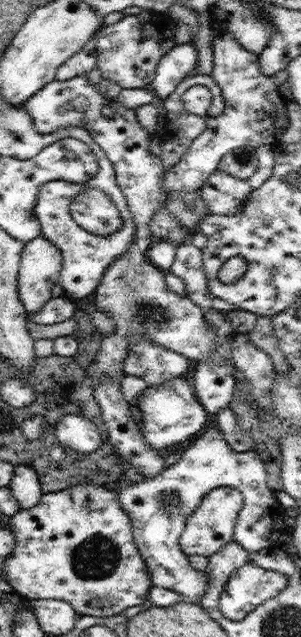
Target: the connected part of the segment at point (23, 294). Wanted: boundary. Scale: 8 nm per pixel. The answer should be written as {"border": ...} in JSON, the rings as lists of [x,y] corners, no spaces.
{"border":[[[38,236],[24,245],[18,275],[18,295],[29,316],[37,315],[52,299],[52,288],[60,281],[62,262],[61,251],[42,236]]]}

